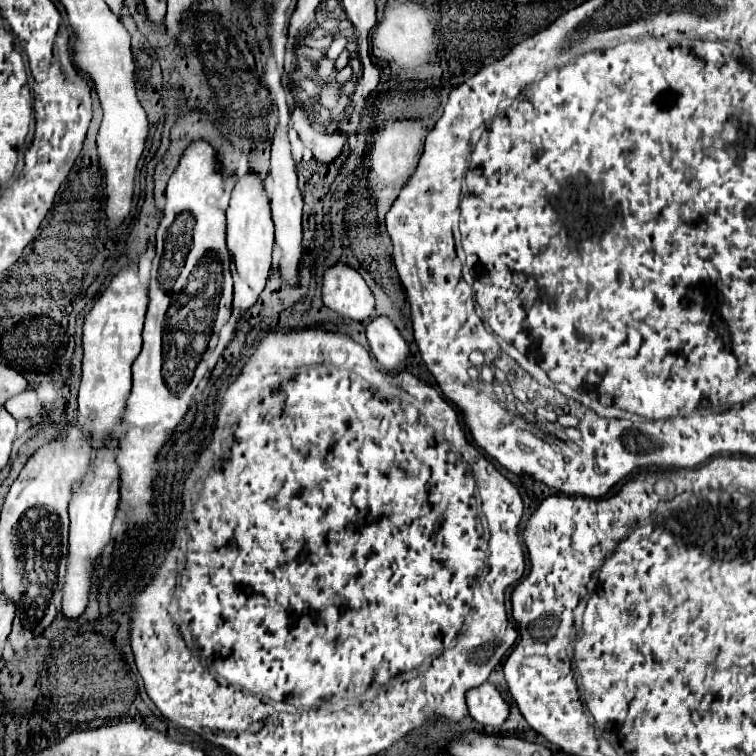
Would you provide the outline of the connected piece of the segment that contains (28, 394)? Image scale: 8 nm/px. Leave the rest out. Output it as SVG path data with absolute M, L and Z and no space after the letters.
M27 389L15 397L11 397L5 407L9 409L9 413L13 413L15 419L21 419L21 417L37 417L41 411L43 411L43 405L37 397L37 393L33 389Z

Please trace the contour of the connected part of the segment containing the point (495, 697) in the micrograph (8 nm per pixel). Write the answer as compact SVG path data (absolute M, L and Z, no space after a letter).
M491 683L471 689L467 693L467 707L469 715L483 727L499 727L509 717L509 705Z

